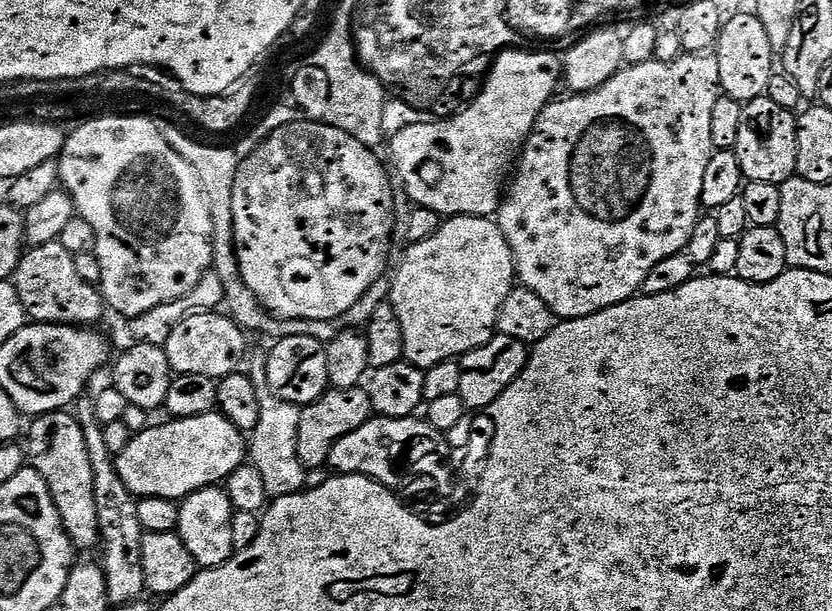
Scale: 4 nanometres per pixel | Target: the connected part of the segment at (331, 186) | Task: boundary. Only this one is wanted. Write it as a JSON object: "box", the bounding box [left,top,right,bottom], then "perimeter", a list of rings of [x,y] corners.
{"box":[233,132,396,322],"perimeter":[[[320,132],[320,144],[318,146],[310,146],[309,148],[296,148],[292,144],[271,144],[269,140],[264,140],[259,145],[256,152],[249,157],[248,160],[241,166],[239,175],[242,177],[237,179],[235,191],[238,193],[239,200],[235,205],[235,216],[233,218],[233,226],[235,228],[235,257],[240,263],[240,274],[246,282],[246,286],[250,288],[260,300],[260,303],[264,305],[264,309],[267,312],[271,312],[273,316],[278,320],[292,320],[292,319],[306,319],[313,320],[315,322],[321,322],[321,320],[336,320],[339,316],[347,317],[352,311],[352,307],[361,303],[365,298],[364,295],[371,290],[372,284],[376,284],[380,280],[380,275],[388,268],[388,247],[392,244],[392,227],[395,226],[396,220],[392,217],[392,184],[388,181],[389,169],[383,168],[380,165],[380,160],[376,157],[377,153],[368,149],[364,145],[357,146],[357,144],[348,144],[348,140],[340,140],[340,132]]]}

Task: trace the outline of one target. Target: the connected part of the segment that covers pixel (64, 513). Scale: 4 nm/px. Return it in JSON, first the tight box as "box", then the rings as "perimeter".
{"box":[26,410,101,549],"perimeter":[[[61,410],[59,412],[47,412],[45,416],[35,417],[32,424],[27,425],[28,444],[26,443],[26,456],[31,467],[35,468],[38,474],[48,483],[48,489],[52,491],[52,501],[56,503],[56,508],[60,511],[60,520],[64,524],[64,529],[68,532],[68,537],[72,539],[73,545],[77,549],[92,548],[95,544],[101,543],[100,526],[96,523],[96,485],[98,483],[94,470],[92,469],[92,454],[84,437],[84,426],[75,415],[71,416],[71,411]]]}

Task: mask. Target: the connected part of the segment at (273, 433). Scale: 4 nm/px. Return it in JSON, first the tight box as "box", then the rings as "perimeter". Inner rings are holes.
{"box":[248,349,307,497],"perimeter":[[[253,349],[248,358],[248,377],[258,395],[260,418],[258,426],[252,431],[248,442],[248,456],[253,465],[268,465],[272,471],[267,479],[267,489],[273,497],[292,495],[303,491],[307,485],[307,469],[301,464],[297,456],[297,436],[300,420],[300,410],[293,404],[283,403],[270,390],[269,379],[266,377],[268,355],[265,349]],[[306,482],[306,483],[305,483]]]}

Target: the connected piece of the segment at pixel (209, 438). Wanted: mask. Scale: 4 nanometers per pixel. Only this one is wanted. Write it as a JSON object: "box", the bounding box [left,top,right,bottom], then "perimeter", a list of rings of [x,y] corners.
{"box":[118,411,245,502],"perimeter":[[[219,411],[184,419],[172,418],[168,422],[138,433],[118,459],[118,475],[133,497],[157,496],[180,502],[199,488],[227,481],[231,473],[245,463],[245,437]]]}

